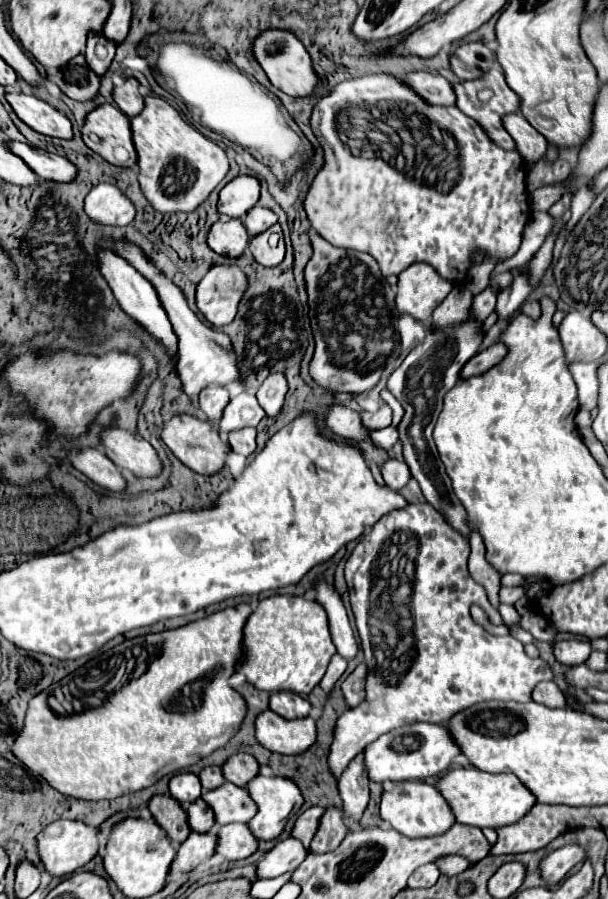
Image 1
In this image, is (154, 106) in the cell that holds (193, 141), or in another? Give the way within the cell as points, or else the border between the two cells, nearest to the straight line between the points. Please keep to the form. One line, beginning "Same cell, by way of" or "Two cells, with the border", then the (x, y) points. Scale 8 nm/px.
Same cell, by way of (181, 138), (152, 115)

